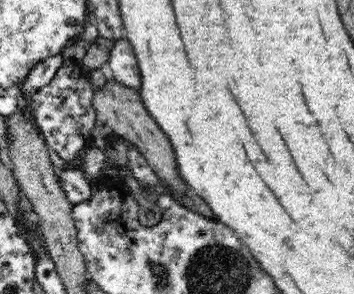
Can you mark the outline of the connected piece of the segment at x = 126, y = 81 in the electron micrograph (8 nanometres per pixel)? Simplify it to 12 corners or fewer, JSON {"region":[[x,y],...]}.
{"region":[[128,39],[113,44],[108,76],[139,92],[140,67]]}

